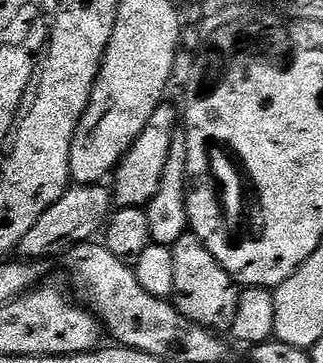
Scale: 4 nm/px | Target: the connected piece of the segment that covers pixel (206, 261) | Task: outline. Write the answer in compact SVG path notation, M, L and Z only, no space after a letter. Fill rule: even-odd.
M187 232L170 247L174 276L174 307L188 320L200 324L206 330L229 332L232 320L236 320L236 304L240 293L239 283L204 248L204 244L192 232ZM223 330L223 331L222 331Z

